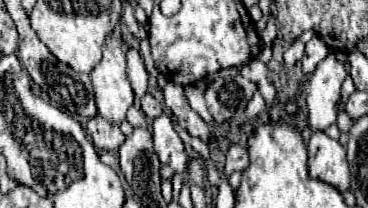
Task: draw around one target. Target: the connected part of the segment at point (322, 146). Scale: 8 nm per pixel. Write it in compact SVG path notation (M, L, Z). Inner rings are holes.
M313 134L309 144L309 176L319 178L339 192L350 187L350 169L345 160L345 148L339 140L329 138L327 134Z

